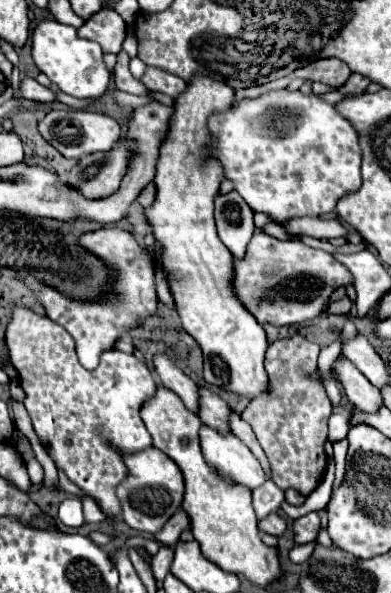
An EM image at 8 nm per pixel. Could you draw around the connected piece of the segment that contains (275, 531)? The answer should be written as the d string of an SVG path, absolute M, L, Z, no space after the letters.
M268 515L266 519L258 521L258 527L260 527L260 531L266 531L270 535L280 537L286 531L286 521L282 517L278 517L278 515Z

